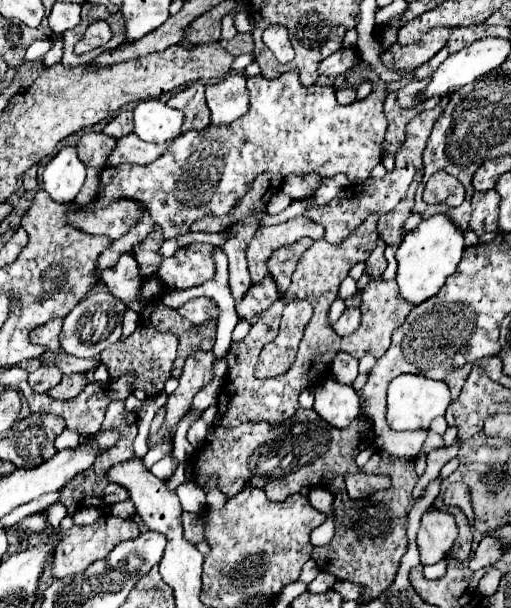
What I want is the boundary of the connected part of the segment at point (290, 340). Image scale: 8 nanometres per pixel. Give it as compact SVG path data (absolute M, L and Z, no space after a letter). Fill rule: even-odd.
M285 300L279 336L273 340L273 344L263 348L255 368L257 378L273 378L289 370L311 314L313 306L307 300Z

